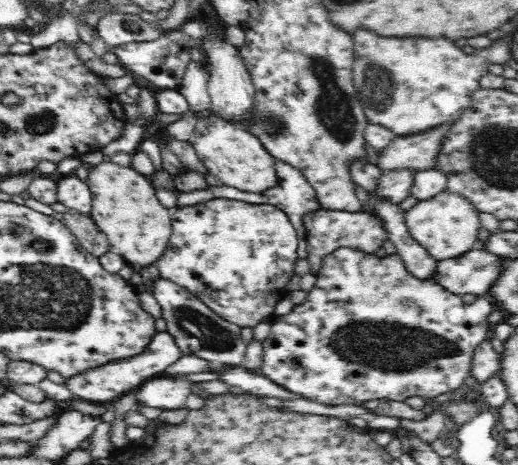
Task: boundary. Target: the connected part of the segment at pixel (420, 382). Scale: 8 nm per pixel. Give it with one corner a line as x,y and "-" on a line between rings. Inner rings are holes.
338,248
324,256
320,271
316,274
316,282
307,293
307,299
304,303
296,304
292,311
286,315
273,318
270,333
263,342
264,349
259,373
277,386
287,389
289,393
330,406
352,405
362,408
362,405
366,405
370,401
380,401
380,399
402,402
410,397
423,397
425,399
438,397
442,393
449,394
450,391
462,387
462,383
472,375
472,359
475,349
483,341
491,339
494,325
488,323
488,317
496,309
500,310
500,302
490,292
478,295
476,301
467,302
461,295
455,295
453,291
442,286
436,278
418,279
412,277
406,271
405,265
397,253
378,257
374,253

